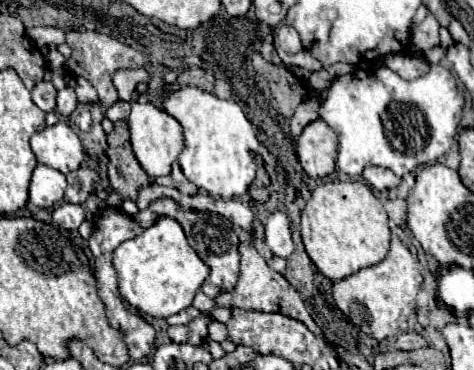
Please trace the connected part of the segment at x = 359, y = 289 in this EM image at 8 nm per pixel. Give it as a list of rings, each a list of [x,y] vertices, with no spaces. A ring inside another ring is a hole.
[[[392,236],[388,256],[374,266],[362,268],[352,276],[334,282],[332,296],[336,300],[336,306],[344,312],[344,316],[350,318],[354,326],[376,340],[384,340],[406,326],[408,316],[414,312],[414,300],[420,286],[422,274],[418,258],[412,256],[410,250],[396,236]]]

